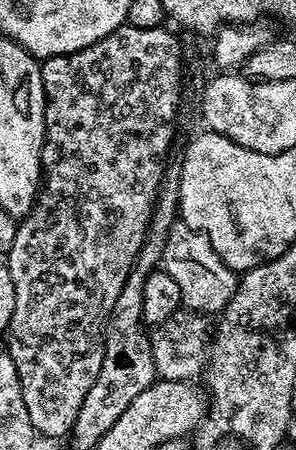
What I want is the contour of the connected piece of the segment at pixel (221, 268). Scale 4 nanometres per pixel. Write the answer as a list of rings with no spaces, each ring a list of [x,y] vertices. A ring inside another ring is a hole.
[[[176,223],[170,229],[162,252],[162,265],[166,273],[176,279],[177,285],[180,286],[182,304],[192,313],[221,314],[238,286],[239,274],[226,265],[220,255],[216,255],[213,243],[203,233],[197,233],[181,223]]]

